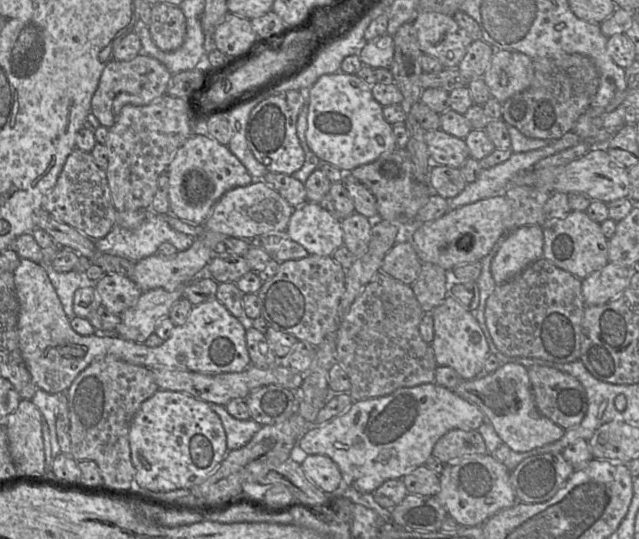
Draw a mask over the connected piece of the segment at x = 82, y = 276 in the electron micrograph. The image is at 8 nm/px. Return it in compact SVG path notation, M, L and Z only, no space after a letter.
M46 265L45 269L53 287L55 288L66 316L70 321L73 320L76 317L73 311L75 291L80 287L94 284L95 282L90 281L86 275L86 271L80 273L73 269L68 272L57 272L51 265Z

